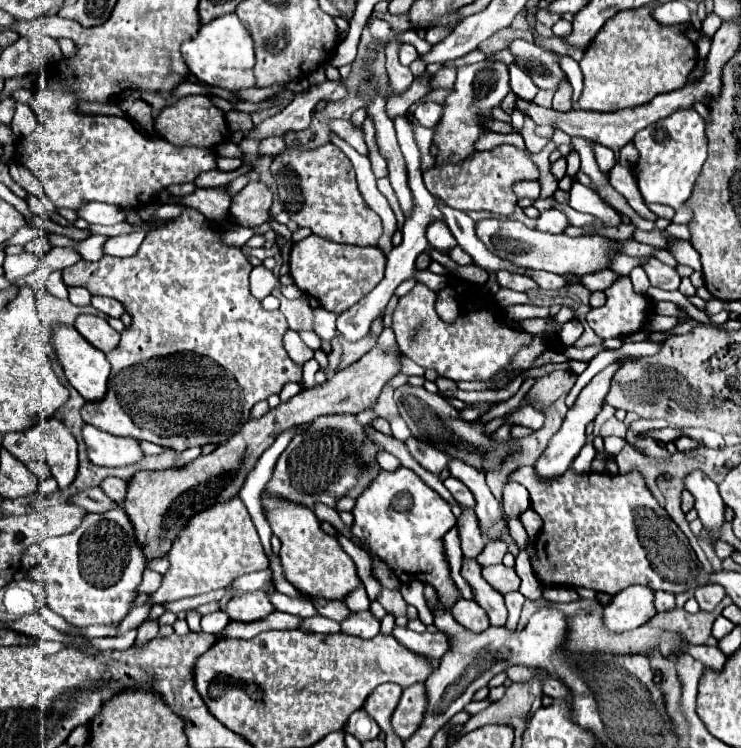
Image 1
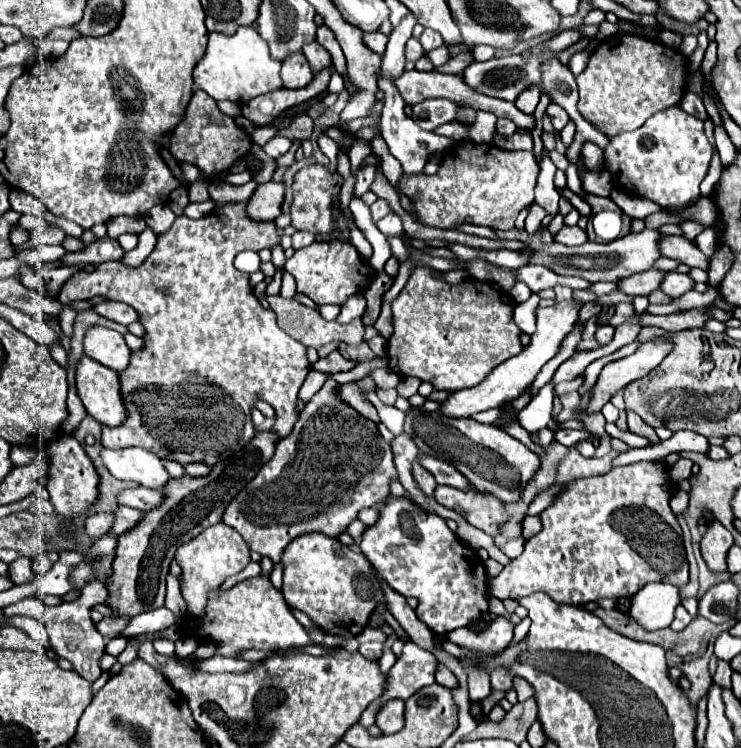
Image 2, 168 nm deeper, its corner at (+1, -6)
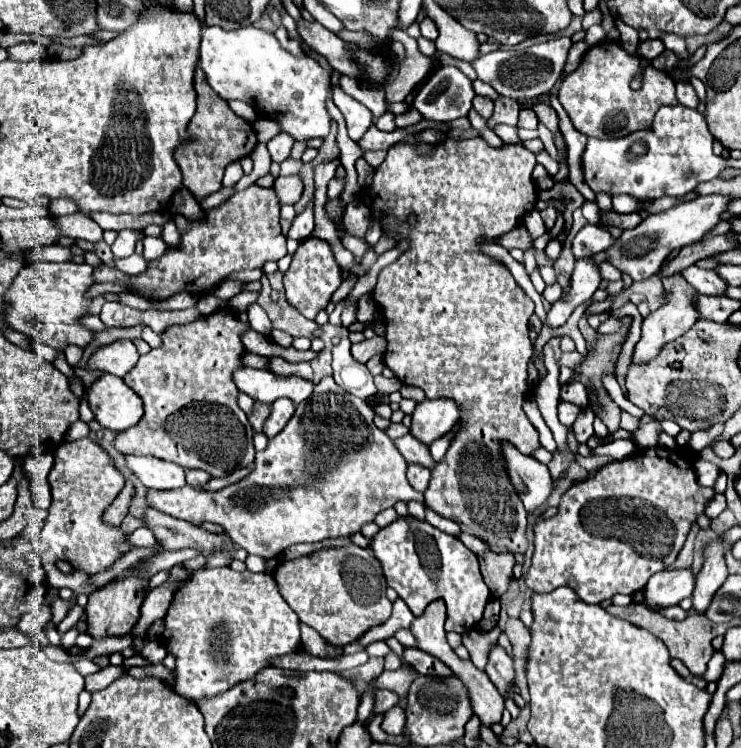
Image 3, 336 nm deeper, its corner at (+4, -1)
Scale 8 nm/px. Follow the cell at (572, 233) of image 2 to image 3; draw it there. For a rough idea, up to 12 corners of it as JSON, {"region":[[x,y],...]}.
{"region":[[586,225],[574,237],[572,251],[586,257],[610,249],[606,229]]}

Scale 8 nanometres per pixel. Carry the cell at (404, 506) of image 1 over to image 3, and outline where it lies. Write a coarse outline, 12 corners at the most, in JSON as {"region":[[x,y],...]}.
{"region":[[400,517],[370,547],[414,617],[446,603],[446,631],[482,619],[478,557]]}

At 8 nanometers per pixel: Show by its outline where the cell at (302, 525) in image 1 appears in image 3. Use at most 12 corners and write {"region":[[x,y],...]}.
{"region":[[358,545],[280,563],[300,621],[334,647],[392,613],[380,561]]}

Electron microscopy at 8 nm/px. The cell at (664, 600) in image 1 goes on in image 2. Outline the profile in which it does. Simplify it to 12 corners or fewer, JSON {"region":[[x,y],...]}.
{"region":[[679,604],[675,608],[673,630],[683,630],[693,618]]}

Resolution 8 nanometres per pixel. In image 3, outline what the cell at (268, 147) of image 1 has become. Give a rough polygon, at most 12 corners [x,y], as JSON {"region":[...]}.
{"region":[[278,133],[266,143],[272,161],[282,163],[290,157],[294,141]]}

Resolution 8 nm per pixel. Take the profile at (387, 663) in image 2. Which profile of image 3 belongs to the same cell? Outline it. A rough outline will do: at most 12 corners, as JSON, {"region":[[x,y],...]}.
{"region":[[364,693],[356,721],[364,723],[372,713],[372,695]]}

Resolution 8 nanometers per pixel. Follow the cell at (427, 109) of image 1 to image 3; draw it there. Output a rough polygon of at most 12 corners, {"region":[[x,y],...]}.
{"region":[[440,65],[414,97],[432,121],[466,117],[476,97],[454,65]]}

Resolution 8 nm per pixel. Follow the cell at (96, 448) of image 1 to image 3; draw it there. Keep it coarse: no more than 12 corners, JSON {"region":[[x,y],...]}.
{"region":[[128,455],[128,467],[148,489],[186,485],[184,469],[156,457]]}

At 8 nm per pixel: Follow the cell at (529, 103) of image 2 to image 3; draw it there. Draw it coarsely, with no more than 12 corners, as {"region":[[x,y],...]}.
{"region":[[532,109],[520,111],[518,127],[536,129],[538,119]]}

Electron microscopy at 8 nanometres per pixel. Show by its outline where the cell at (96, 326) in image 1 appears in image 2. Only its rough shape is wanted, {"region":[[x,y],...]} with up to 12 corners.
{"region":[[91,326],[85,354],[111,370],[129,364],[123,336]]}

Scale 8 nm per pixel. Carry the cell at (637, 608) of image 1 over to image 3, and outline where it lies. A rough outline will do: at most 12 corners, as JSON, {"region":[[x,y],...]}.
{"region":[[692,569],[650,577],[646,605],[676,605],[694,591]]}

